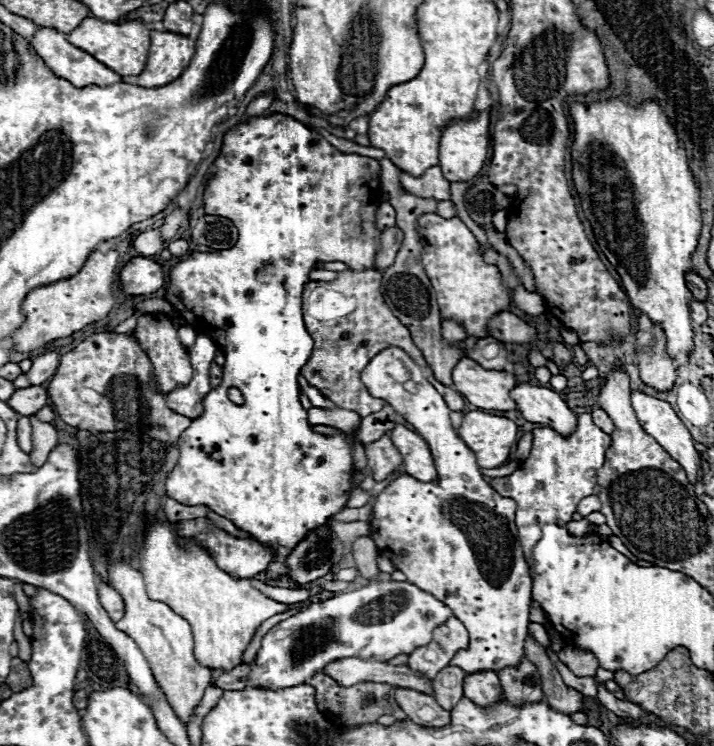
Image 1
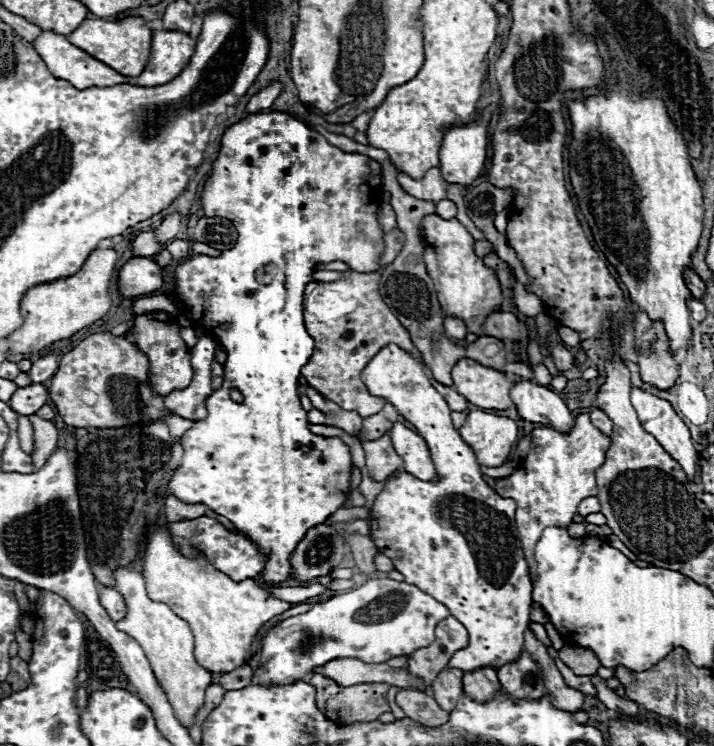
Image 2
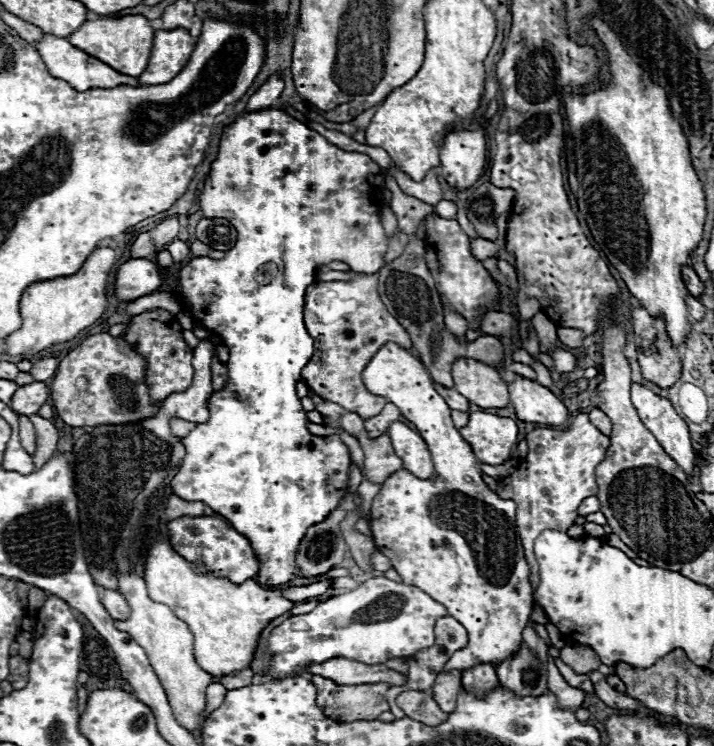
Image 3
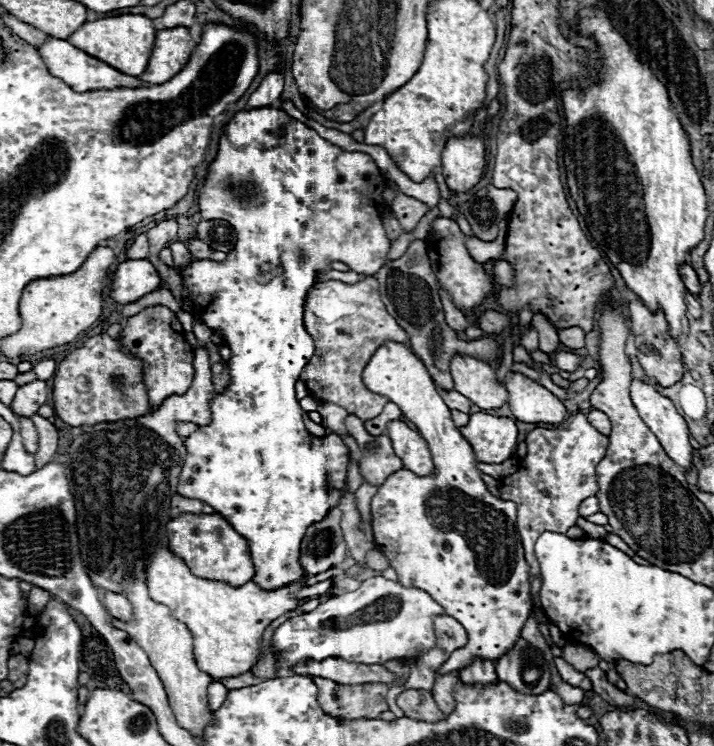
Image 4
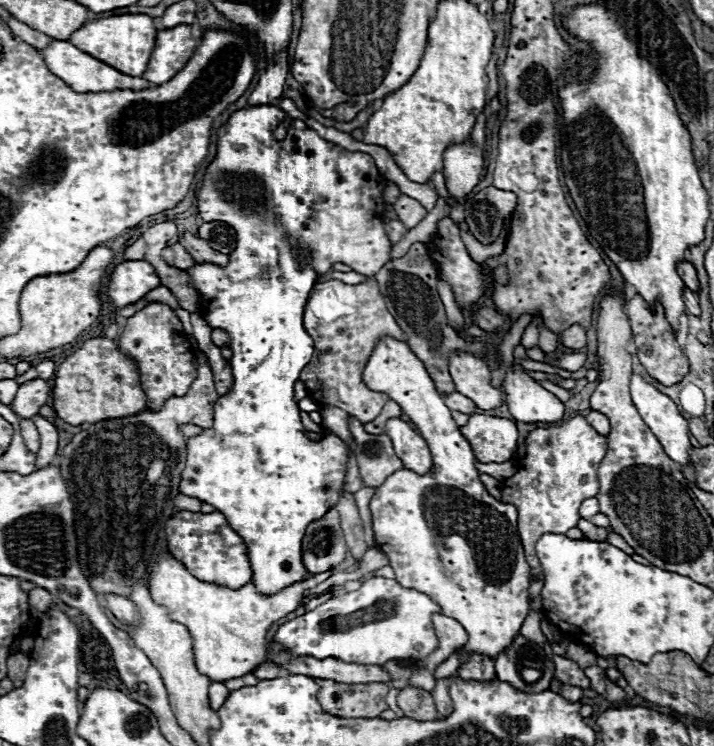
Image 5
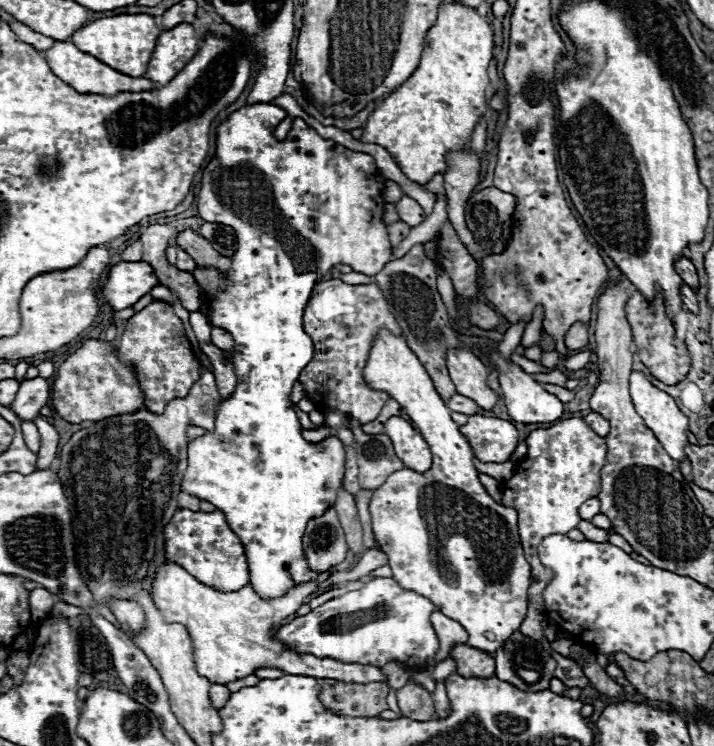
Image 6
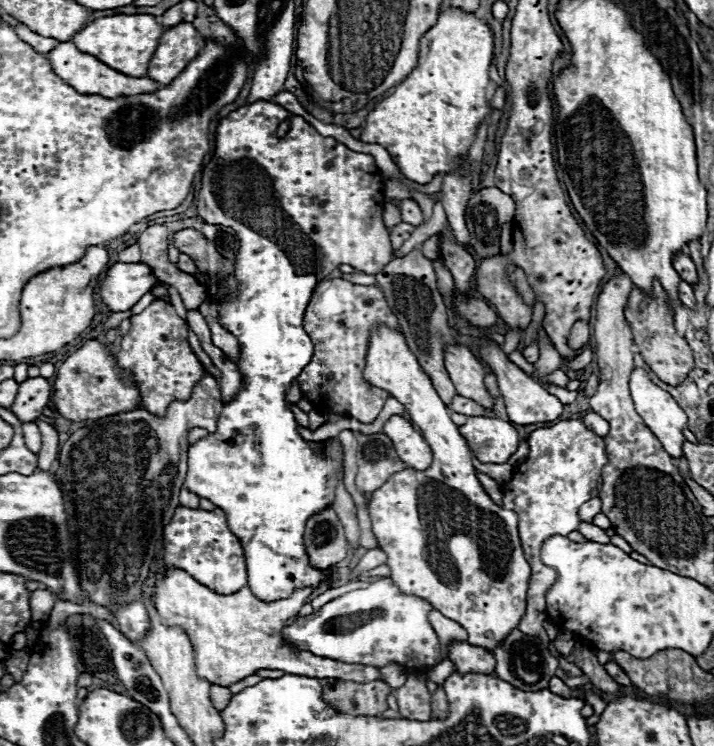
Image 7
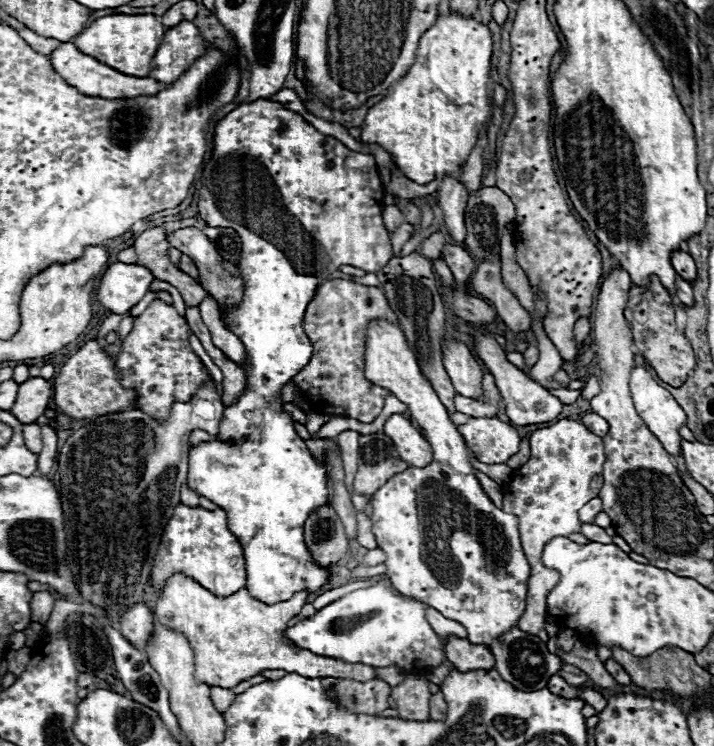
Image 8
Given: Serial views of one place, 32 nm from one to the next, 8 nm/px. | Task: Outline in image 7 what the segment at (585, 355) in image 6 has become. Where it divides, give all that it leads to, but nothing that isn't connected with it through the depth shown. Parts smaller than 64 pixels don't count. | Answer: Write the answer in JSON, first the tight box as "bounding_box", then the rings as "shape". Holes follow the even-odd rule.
{"bounding_box":[566,350,592,370],"shape":[[[582,350],[578,356],[574,356],[572,360],[568,360],[566,364],[570,366],[570,368],[574,368],[574,370],[580,370],[580,368],[584,368],[586,364],[590,364],[590,360],[592,360],[592,350]]]}

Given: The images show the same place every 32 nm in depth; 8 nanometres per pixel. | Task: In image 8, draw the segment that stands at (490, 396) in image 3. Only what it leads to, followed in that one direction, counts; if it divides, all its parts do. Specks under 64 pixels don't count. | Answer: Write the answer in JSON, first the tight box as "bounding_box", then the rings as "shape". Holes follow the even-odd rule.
{"bounding_box":[442,338,484,396],"shape":[[[454,338],[442,340],[442,354],[444,354],[446,372],[450,374],[456,392],[462,396],[480,396],[482,392],[480,380],[484,372],[482,366],[466,348],[466,344]]]}

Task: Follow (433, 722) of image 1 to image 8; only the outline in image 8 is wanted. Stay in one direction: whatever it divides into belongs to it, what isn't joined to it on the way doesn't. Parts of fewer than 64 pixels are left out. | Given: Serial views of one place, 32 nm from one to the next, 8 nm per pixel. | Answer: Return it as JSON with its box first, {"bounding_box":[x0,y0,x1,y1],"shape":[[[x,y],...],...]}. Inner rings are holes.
{"bounding_box":[392,676,428,720],"shape":[[[406,676],[402,684],[392,688],[392,698],[396,702],[396,710],[402,720],[428,720],[428,678]]]}

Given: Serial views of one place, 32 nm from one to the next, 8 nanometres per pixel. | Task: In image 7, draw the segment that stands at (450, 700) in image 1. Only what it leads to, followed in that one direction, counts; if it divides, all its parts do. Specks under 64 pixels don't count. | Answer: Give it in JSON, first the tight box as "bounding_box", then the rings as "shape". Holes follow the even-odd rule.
{"bounding_box":[432,686,448,720],"shape":[[[438,686],[438,690],[432,694],[432,718],[444,720],[446,716],[448,716],[448,702],[442,686]]]}

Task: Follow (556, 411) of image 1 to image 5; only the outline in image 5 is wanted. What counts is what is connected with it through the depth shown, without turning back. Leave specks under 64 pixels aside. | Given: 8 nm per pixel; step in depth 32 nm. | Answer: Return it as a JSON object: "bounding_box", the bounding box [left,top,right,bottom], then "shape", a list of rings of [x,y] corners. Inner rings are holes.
{"bounding_box":[502,366,564,422],"shape":[[[516,366],[506,370],[502,390],[506,392],[508,410],[516,422],[558,422],[564,416],[564,404]]]}

